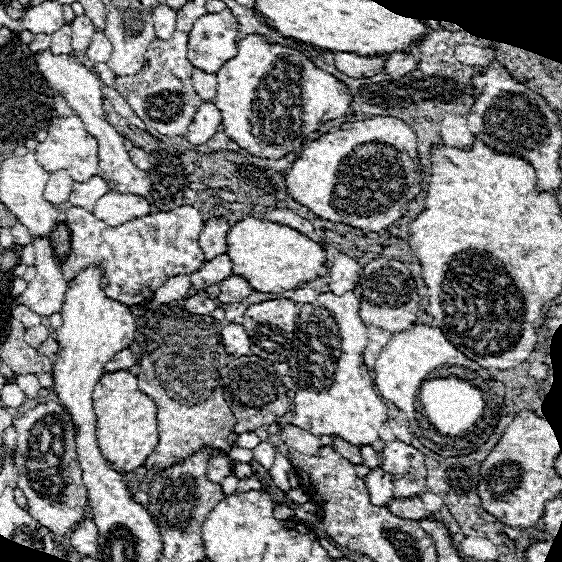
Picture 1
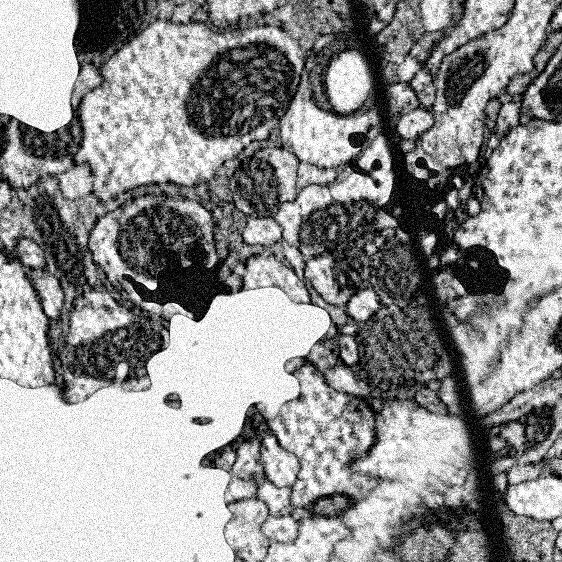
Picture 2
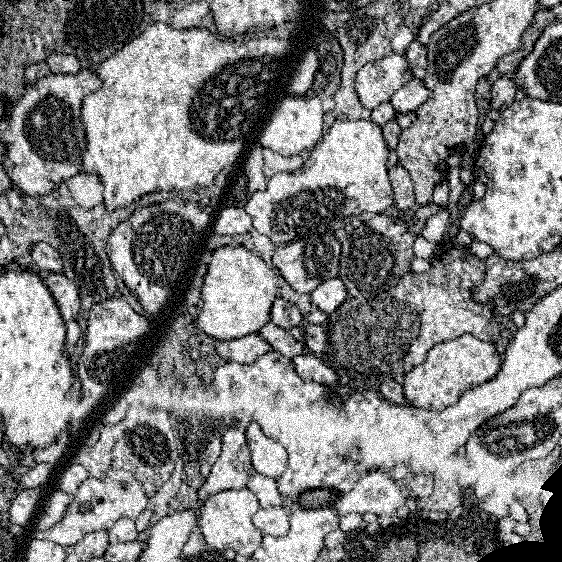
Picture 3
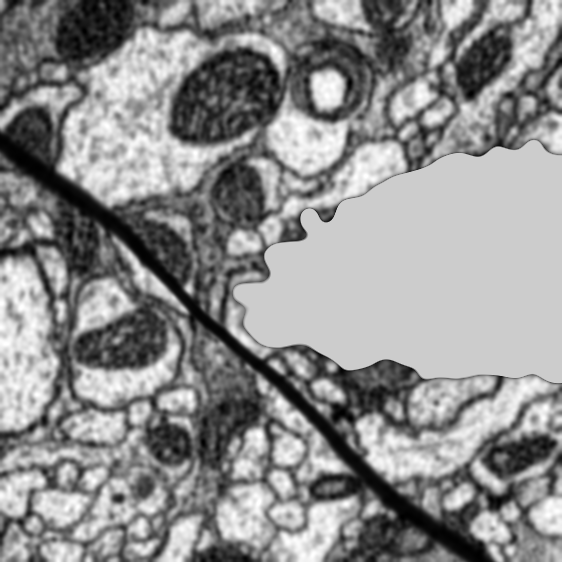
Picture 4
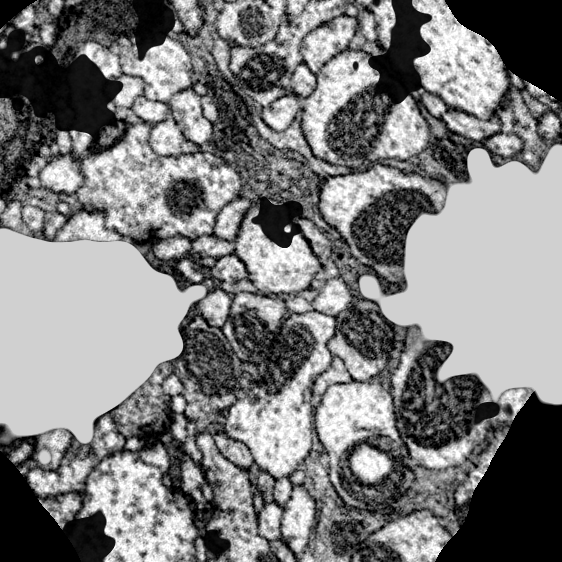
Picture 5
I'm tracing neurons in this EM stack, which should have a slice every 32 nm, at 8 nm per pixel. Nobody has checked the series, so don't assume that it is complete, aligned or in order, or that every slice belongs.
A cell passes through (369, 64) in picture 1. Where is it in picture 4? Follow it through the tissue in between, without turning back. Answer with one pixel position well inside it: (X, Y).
(54, 270)

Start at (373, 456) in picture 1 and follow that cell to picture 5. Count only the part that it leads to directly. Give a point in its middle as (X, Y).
(282, 486)

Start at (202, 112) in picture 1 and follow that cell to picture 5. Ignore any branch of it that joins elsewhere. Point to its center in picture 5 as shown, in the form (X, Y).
(278, 115)

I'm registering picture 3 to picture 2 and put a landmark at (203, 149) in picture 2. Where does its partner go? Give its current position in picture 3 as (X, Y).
(203, 153)

